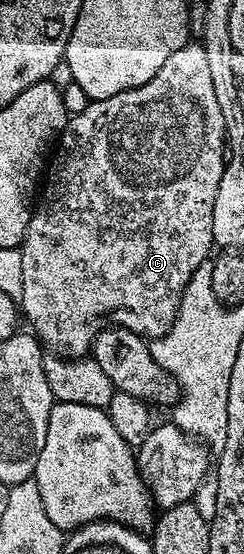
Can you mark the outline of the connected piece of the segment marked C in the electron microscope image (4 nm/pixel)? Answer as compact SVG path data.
M187 43L180 46L176 51L172 51L172 55L168 55L164 67L160 67L160 71L156 71L156 75L152 75L152 79L148 79L148 83L144 83L135 89L128 91L120 91L120 95L112 95L108 99L100 99L99 101L90 101L79 111L78 114L71 116L66 123L66 130L62 133L58 154L54 157L54 162L49 162L48 172L44 177L44 188L40 193L40 204L31 212L30 222L28 223L28 231L24 235L22 244L22 296L20 298L20 313L23 318L30 320L29 328L36 334L39 342L47 350L53 351L55 354L61 355L67 359L77 359L87 356L91 352L96 335L107 327L121 327L131 329L133 333L138 334L143 339L153 339L162 337L170 330L172 323L178 314L180 307L180 299L182 293L188 287L188 283L192 279L194 272L200 266L207 264L208 258L211 256L210 249L215 248L214 236L212 235L212 207L216 203L216 191L220 191L220 175L222 174L222 153L228 148L226 144L226 128L224 127L224 115L220 111L220 102L216 100L216 90L212 88L212 67L208 67L208 55L206 54L206 46L202 43Z

